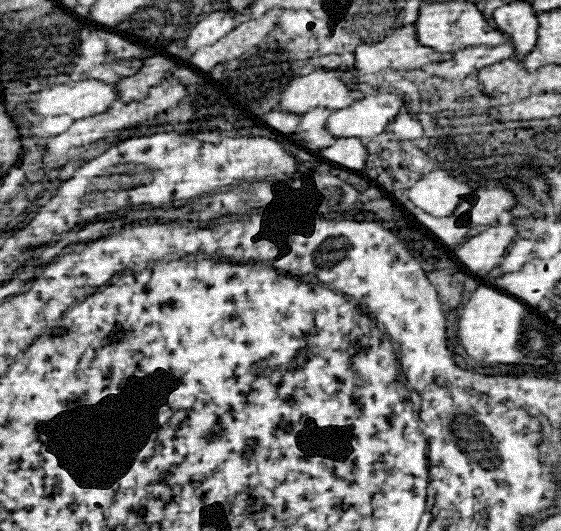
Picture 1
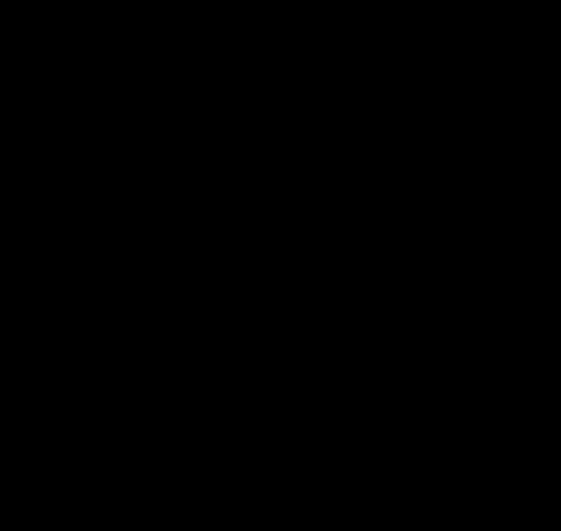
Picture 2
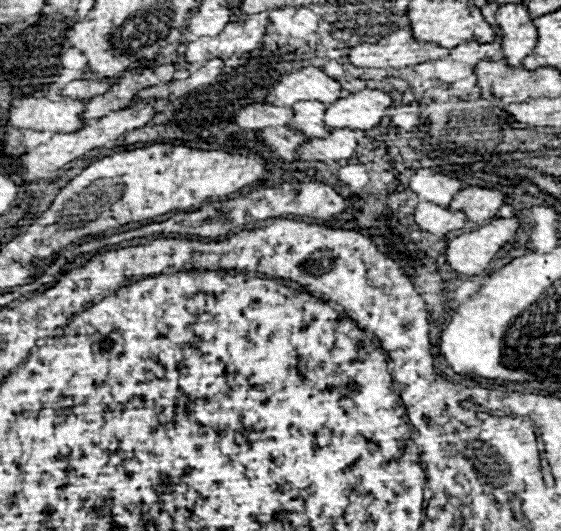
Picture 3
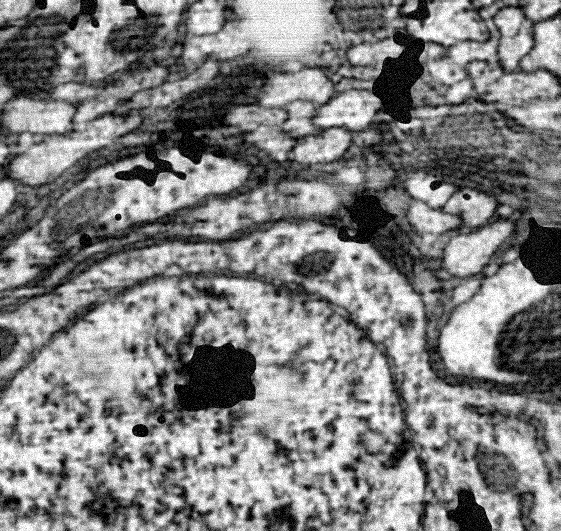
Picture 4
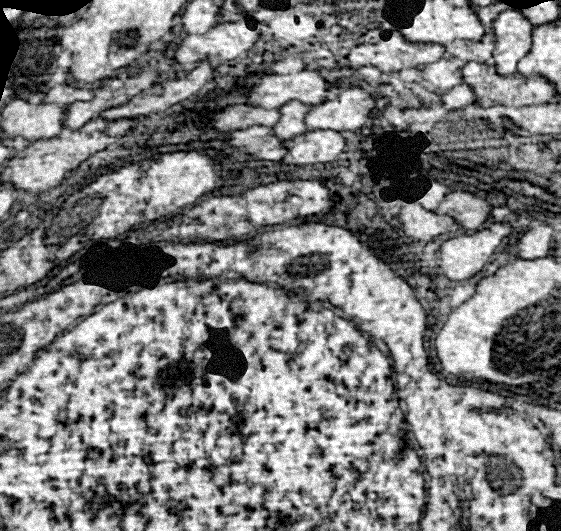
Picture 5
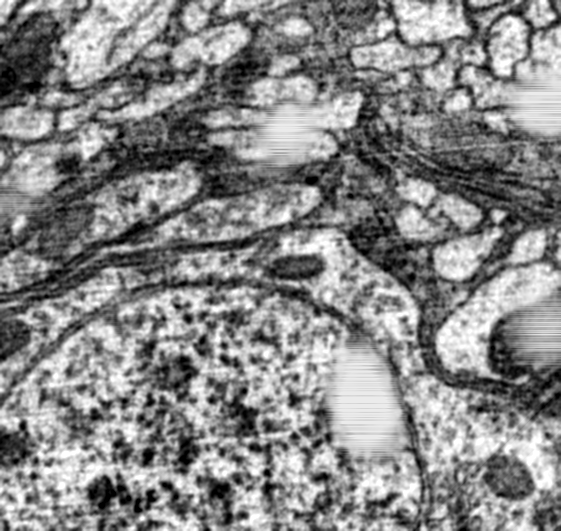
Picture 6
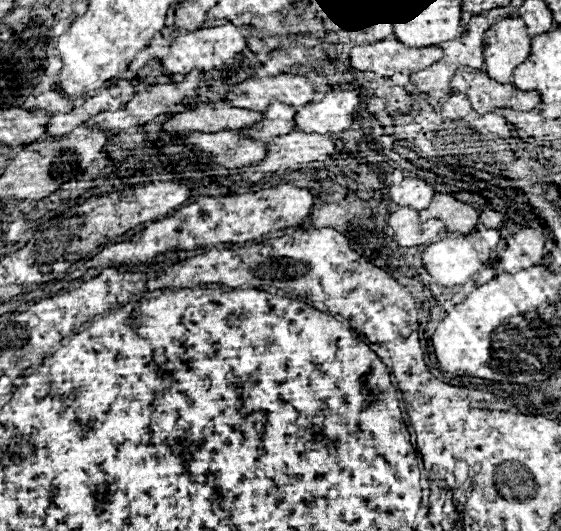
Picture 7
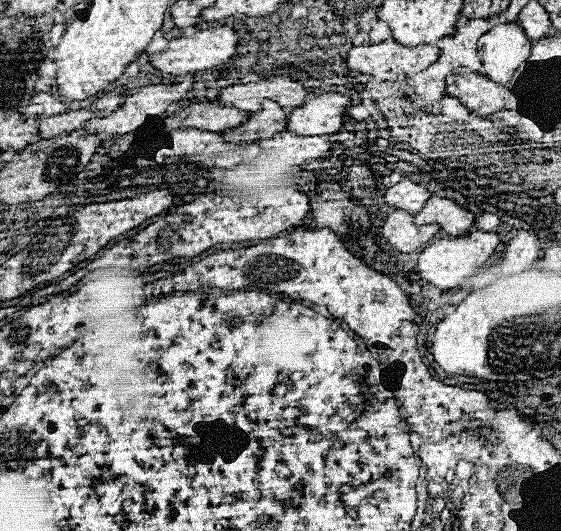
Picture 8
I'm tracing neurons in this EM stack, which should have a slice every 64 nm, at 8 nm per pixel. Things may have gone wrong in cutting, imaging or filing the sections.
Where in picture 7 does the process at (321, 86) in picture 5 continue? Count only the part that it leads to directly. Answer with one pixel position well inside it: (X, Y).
(257, 95)

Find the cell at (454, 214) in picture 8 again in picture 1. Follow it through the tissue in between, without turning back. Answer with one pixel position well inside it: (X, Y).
(482, 208)

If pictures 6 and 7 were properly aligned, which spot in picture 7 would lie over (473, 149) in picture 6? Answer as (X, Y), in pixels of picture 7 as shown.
(473, 149)

